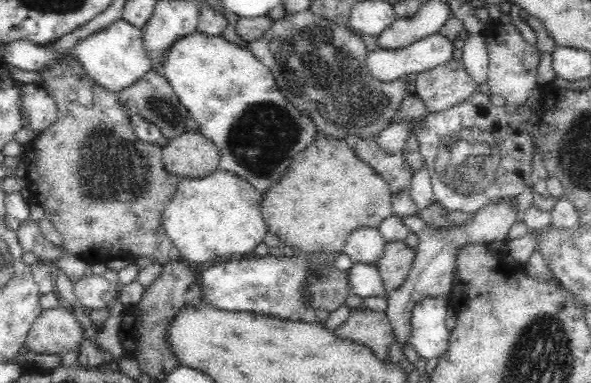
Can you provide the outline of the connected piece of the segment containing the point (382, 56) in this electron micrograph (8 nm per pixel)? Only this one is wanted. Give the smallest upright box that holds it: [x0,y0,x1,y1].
[368,32,457,82]

